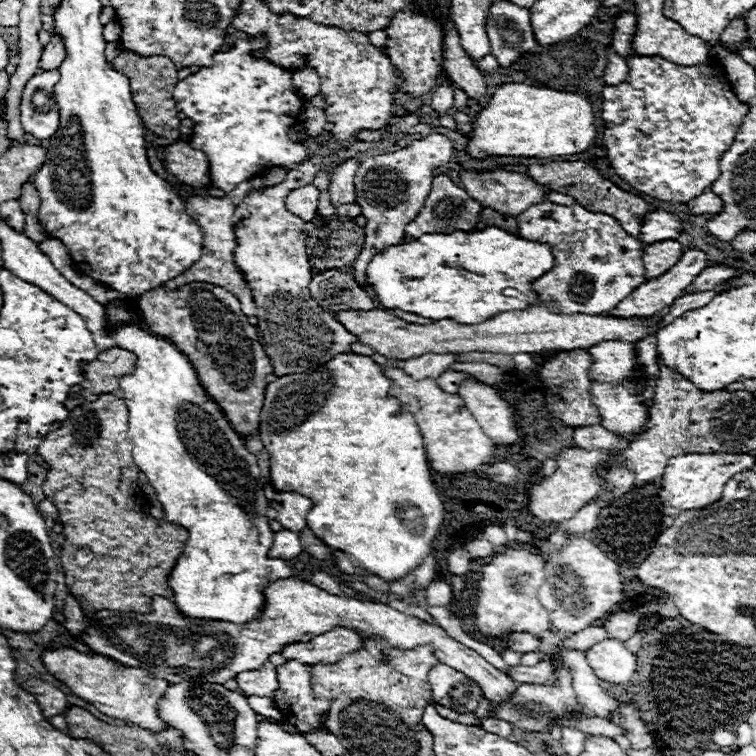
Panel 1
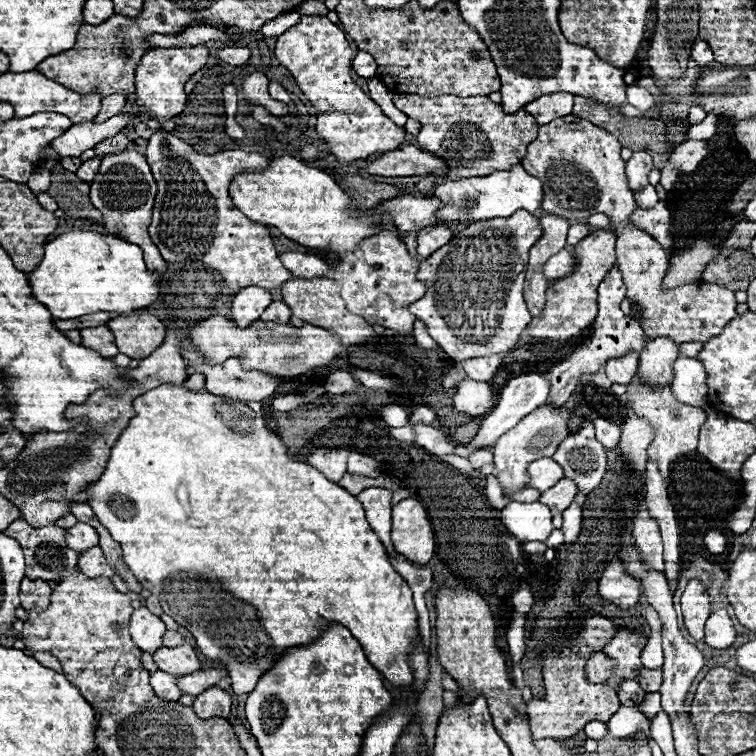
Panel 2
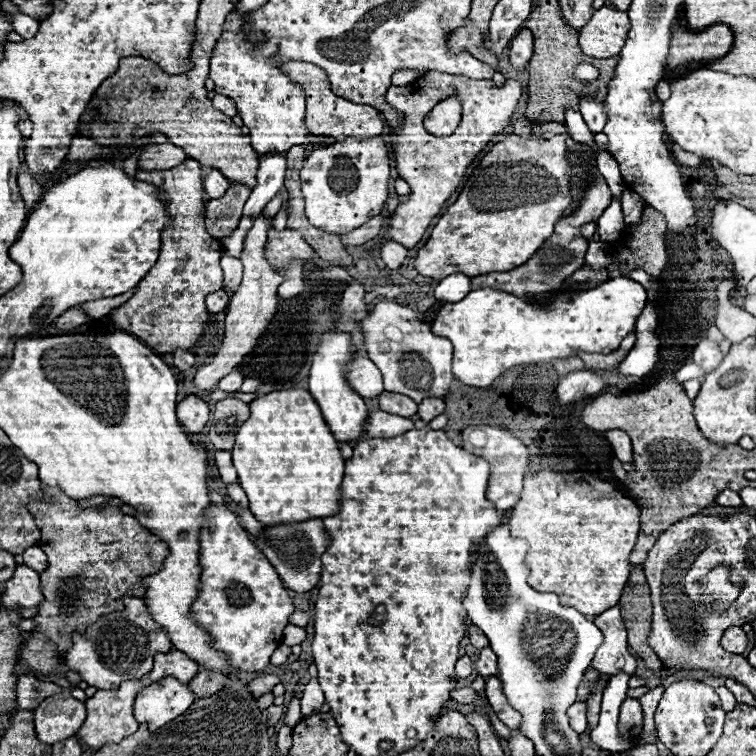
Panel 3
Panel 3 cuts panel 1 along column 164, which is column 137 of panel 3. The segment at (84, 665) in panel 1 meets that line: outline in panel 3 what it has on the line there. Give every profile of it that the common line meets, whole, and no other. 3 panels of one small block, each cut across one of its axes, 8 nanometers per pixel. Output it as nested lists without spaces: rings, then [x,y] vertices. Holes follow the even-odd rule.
[[[142,680],[122,682],[118,690],[110,690],[110,692],[98,690],[92,698],[88,698],[86,700],[88,714],[86,714],[82,728],[76,734],[80,738],[80,744],[84,744],[86,748],[92,748],[92,750],[100,750],[100,746],[108,746],[108,742],[122,742],[126,736],[134,734],[140,724],[134,720],[132,706],[134,706],[134,698],[140,688],[144,688]]]

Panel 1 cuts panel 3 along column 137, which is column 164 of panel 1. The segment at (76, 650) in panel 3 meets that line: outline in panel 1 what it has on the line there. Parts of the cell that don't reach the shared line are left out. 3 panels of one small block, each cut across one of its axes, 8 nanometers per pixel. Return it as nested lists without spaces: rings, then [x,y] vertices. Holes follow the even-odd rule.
[[[286,578],[272,582],[264,590],[266,606],[258,618],[246,624],[230,624],[230,622],[204,622],[196,618],[186,618],[172,600],[154,596],[150,614],[136,612],[114,612],[100,610],[94,616],[86,616],[90,622],[88,632],[84,634],[84,642],[96,654],[106,654],[106,658],[114,658],[114,662],[122,662],[122,666],[146,666],[150,674],[158,674],[158,678],[166,678],[166,682],[226,682],[236,678],[236,674],[246,670],[258,670],[270,654],[280,652],[290,642],[308,642],[310,638],[328,632],[336,626],[358,628],[366,634],[378,634],[398,648],[414,648],[420,644],[432,644],[434,654],[442,664],[454,666],[454,670],[462,670],[468,678],[478,682],[484,692],[484,698],[492,706],[500,706],[506,702],[518,682],[510,676],[496,670],[474,650],[464,644],[452,640],[440,626],[432,626],[414,616],[406,616],[386,604],[360,602],[354,598],[344,598],[336,594],[328,594],[314,584]]]

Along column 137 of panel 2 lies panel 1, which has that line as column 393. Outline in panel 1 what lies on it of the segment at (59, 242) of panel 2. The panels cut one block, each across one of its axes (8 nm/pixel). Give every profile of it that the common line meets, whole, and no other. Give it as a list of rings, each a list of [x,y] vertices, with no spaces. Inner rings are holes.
[[[490,226],[490,228],[482,230],[482,232],[462,232],[462,230],[458,230],[458,232],[452,232],[452,234],[424,234],[424,236],[416,238],[416,240],[412,240],[412,242],[404,242],[404,244],[398,244],[398,246],[390,246],[390,248],[382,250],[378,256],[374,254],[374,258],[370,260],[370,264],[368,264],[368,268],[366,268],[366,276],[368,276],[370,286],[372,286],[374,292],[376,292],[378,302],[380,302],[384,308],[390,308],[390,310],[400,308],[400,310],[404,310],[404,312],[412,312],[412,314],[418,314],[418,316],[424,316],[424,318],[430,318],[430,320],[448,318],[448,320],[455,320],[461,324],[472,325],[496,316],[496,314],[500,314],[500,312],[524,310],[524,308],[528,308],[530,304],[538,304],[536,292],[532,292],[530,282],[534,282],[534,280],[540,278],[544,272],[548,272],[548,270],[552,268],[552,264],[554,264],[554,258],[552,258],[552,252],[550,252],[548,246],[536,244],[536,242],[528,242],[528,240],[524,240],[524,238],[520,238],[520,236],[512,236],[512,234],[508,234],[508,232],[504,232],[504,230],[496,228],[496,226]],[[504,288],[514,288],[514,290],[522,292],[524,298],[508,298],[508,296],[502,294]]]

